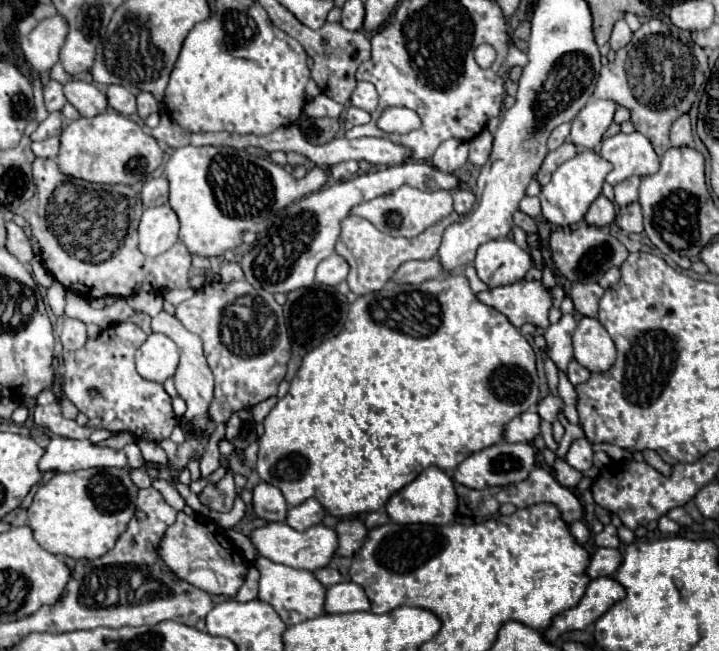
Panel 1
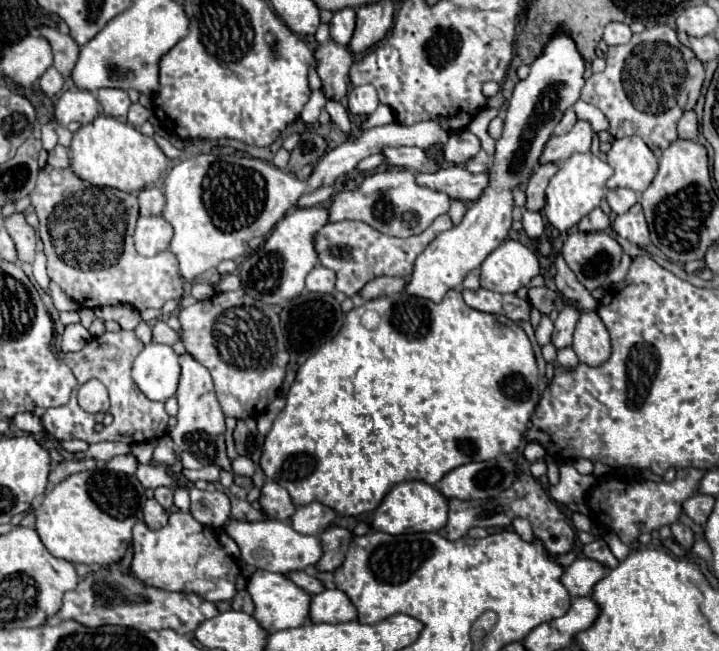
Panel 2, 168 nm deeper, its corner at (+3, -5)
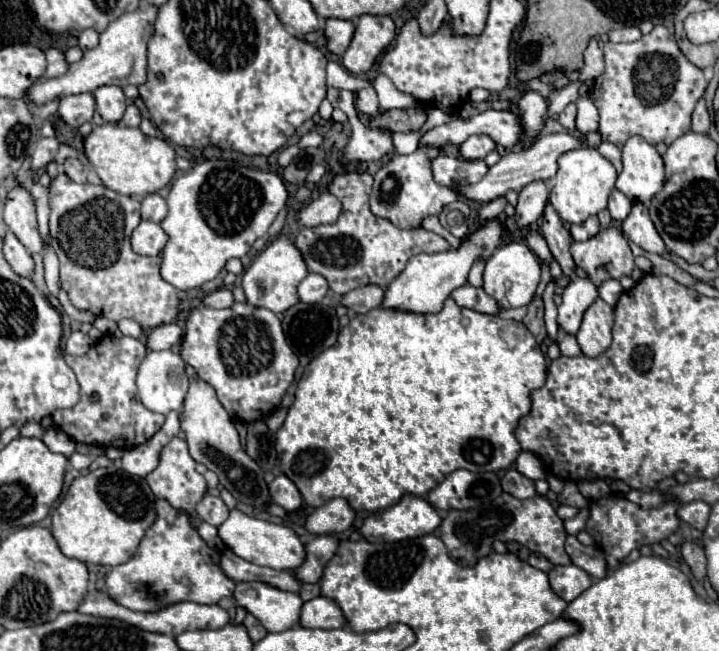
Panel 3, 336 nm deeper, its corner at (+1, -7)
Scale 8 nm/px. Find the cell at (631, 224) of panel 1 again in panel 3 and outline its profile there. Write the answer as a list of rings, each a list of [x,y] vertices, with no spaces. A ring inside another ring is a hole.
[[[634,203],[630,215],[622,221],[622,233],[644,251],[658,253],[658,255],[666,251],[654,223],[648,217],[648,209],[642,203]]]

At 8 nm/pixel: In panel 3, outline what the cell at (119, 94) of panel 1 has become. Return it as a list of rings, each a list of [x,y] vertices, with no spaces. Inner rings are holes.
[[[104,85],[104,87],[98,87],[92,95],[96,99],[98,113],[102,115],[104,121],[118,123],[122,119],[124,111],[126,111],[126,95],[120,87]]]

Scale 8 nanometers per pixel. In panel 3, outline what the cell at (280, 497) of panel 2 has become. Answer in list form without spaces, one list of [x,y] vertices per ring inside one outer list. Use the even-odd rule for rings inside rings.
[[[278,475],[278,477],[268,485],[268,491],[270,491],[272,503],[284,507],[288,513],[292,513],[292,511],[296,511],[296,509],[302,507],[300,491],[296,489],[296,485],[294,485],[286,475]]]

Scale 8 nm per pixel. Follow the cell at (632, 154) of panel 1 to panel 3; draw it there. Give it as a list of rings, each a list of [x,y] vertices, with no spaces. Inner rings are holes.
[[[630,137],[622,147],[622,173],[616,189],[634,203],[650,201],[664,185],[664,165],[656,147],[642,137]]]

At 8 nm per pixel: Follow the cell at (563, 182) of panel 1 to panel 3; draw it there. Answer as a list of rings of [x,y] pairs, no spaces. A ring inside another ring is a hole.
[[[580,147],[574,151],[568,151],[558,159],[558,173],[552,179],[550,199],[548,203],[556,209],[558,217],[566,223],[582,223],[590,215],[600,213],[606,209],[606,201],[610,191],[616,183],[616,169],[610,161],[606,161],[596,149],[592,147]]]

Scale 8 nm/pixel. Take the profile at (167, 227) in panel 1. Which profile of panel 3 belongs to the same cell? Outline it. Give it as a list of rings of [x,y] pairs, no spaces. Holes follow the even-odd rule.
[[[142,221],[132,233],[132,249],[138,255],[158,255],[166,245],[166,233],[154,221]]]

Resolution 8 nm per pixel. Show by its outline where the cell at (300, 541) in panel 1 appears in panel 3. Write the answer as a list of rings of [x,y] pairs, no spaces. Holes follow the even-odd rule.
[[[238,509],[230,511],[230,517],[218,527],[218,535],[238,557],[242,557],[250,563],[256,563],[256,565],[294,571],[306,559],[306,549],[304,549],[302,541],[298,539],[298,535],[290,527],[276,525],[276,523],[264,521],[264,519],[248,517],[244,513],[240,513]]]

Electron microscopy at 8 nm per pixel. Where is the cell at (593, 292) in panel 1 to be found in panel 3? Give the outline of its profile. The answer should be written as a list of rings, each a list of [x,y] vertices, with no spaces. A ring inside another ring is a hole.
[[[546,205],[546,209],[544,209],[544,223],[542,223],[540,231],[542,231],[544,239],[548,241],[548,247],[554,255],[554,259],[558,261],[558,265],[562,267],[564,275],[572,277],[576,271],[576,265],[568,251],[572,237],[570,237],[570,231],[566,229],[564,221],[556,215],[556,211],[550,205]]]

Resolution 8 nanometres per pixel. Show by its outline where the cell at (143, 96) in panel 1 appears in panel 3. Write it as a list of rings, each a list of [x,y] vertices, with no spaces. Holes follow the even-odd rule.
[[[130,105],[128,109],[126,109],[126,113],[124,113],[124,117],[122,117],[122,123],[124,125],[128,125],[128,127],[138,127],[140,125],[140,111],[138,111],[138,107],[136,105]]]

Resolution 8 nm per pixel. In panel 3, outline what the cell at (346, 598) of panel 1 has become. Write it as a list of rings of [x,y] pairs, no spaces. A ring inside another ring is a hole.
[[[316,597],[302,605],[300,613],[302,627],[320,627],[320,629],[340,629],[346,627],[342,609],[330,597]]]

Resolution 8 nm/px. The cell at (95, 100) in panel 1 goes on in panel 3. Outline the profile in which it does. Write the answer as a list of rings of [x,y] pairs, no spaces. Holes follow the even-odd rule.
[[[82,93],[82,95],[68,95],[68,97],[60,97],[60,107],[58,113],[60,117],[72,125],[72,127],[80,127],[86,121],[92,121],[94,115],[94,97],[90,93]]]

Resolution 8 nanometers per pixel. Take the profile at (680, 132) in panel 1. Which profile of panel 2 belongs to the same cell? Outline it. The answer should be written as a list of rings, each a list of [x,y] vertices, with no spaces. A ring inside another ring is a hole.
[[[692,109],[684,111],[684,117],[678,121],[678,137],[692,141],[698,139],[698,117]]]

